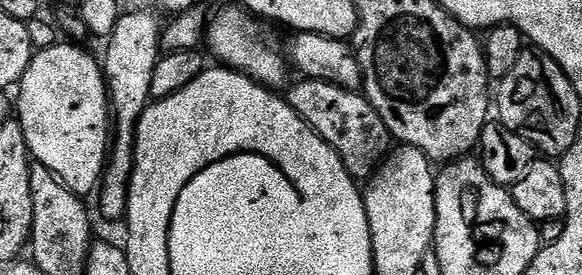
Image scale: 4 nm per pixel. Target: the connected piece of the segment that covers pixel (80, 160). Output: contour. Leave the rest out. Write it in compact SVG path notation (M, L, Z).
M57 42L52 48L36 51L29 70L25 70L17 85L18 92L17 119L34 163L46 166L76 196L87 198L90 192L92 195L103 179L109 159L109 93L100 61L83 48Z

